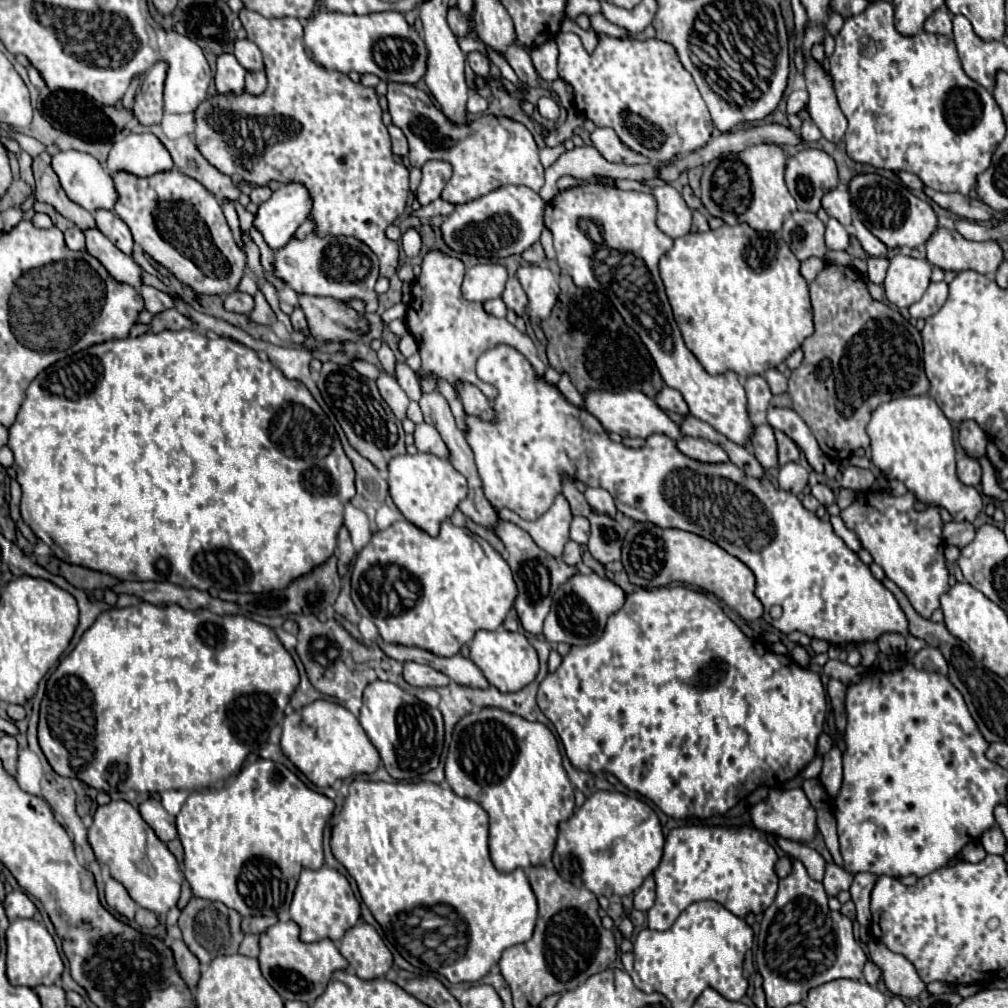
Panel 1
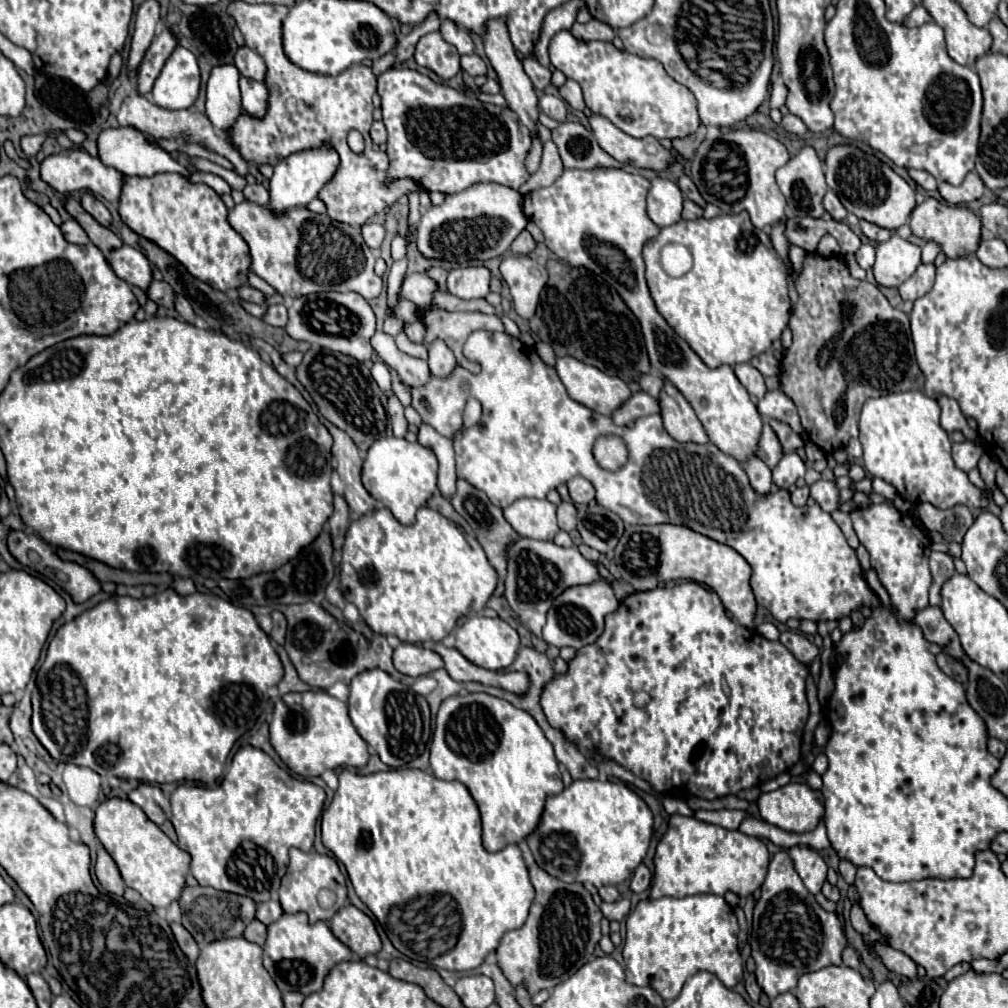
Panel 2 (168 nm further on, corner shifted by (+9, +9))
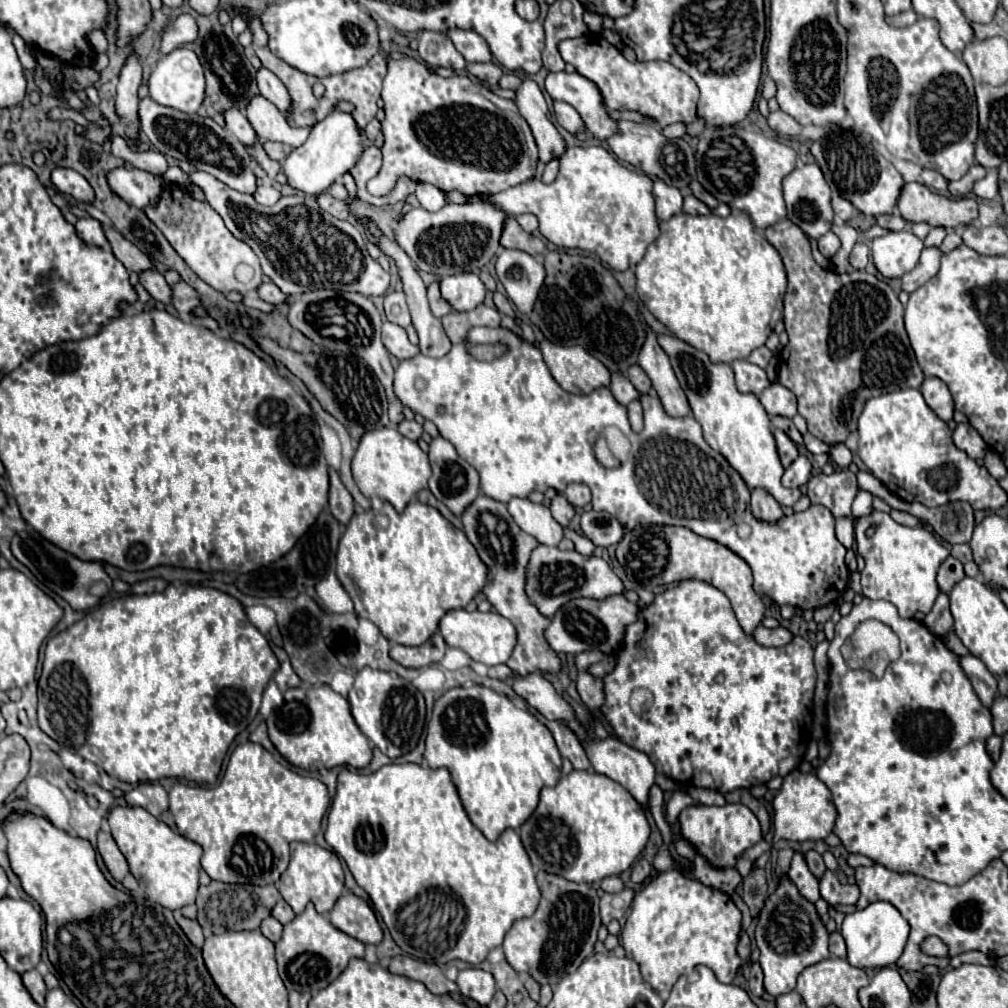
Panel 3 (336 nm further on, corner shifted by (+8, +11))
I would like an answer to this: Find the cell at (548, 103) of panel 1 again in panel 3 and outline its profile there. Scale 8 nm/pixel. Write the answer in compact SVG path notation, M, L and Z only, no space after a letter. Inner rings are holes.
M554 102L554 114L556 114L558 124L560 124L562 128L566 128L570 134L586 132L580 114L578 114L570 104L566 104L566 102Z

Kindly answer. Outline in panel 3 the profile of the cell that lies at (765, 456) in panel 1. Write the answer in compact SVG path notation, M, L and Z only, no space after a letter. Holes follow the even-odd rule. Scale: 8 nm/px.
M774 430L774 438L776 438L776 444L778 444L778 454L780 454L782 466L788 468L798 458L798 448L782 430Z

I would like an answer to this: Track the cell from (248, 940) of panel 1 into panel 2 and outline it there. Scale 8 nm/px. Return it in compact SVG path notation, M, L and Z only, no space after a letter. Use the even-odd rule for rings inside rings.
M259 920L249 922L249 926L243 932L243 938L249 940L249 942L253 942L253 944L263 946L263 942L265 942L265 924L261 924Z

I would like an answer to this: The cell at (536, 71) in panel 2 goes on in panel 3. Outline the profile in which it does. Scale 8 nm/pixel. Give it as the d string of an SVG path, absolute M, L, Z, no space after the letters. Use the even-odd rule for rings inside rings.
M550 72L546 78L546 90L552 100L574 106L594 138L604 142L618 132L618 122L610 118L600 88L582 74Z

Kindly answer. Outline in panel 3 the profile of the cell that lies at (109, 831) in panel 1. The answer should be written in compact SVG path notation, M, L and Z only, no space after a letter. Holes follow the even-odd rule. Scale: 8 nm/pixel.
M118 806L110 812L108 824L118 848L130 864L130 872L146 892L146 898L162 904L168 910L180 910L196 902L202 858L200 844L172 832L164 822L154 818L144 808Z

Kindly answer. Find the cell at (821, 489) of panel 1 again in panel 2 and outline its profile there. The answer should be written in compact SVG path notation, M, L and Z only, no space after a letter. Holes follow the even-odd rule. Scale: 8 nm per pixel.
M817 480L811 486L811 496L813 500L825 510L825 512L833 512L839 506L839 496L837 496L837 488L833 482L827 480Z

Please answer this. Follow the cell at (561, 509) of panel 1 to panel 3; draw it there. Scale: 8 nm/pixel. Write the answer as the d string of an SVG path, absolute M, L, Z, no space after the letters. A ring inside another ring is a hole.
M514 498L508 502L508 512L524 532L532 534L544 546L558 546L564 536L562 526L544 504L534 504L528 498Z

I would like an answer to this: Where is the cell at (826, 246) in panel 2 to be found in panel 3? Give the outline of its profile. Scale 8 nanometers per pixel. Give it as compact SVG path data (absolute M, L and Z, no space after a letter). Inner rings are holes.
M826 232L826 234L818 240L818 248L820 248L820 252L830 260L830 258L840 250L840 240L838 240L838 236L836 236L834 232Z

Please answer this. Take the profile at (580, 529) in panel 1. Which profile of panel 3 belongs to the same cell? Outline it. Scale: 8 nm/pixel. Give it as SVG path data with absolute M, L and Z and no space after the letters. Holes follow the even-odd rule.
M556 494L550 502L550 512L554 516L554 520L560 524L560 526L568 526L568 522L572 520L574 516L574 508L572 504L562 496L562 494Z

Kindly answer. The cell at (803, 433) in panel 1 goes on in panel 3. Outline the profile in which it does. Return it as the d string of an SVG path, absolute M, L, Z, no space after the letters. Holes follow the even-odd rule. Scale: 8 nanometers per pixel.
M772 382L766 388L766 392L762 392L760 404L770 416L786 416L786 418L796 416L796 396L780 382Z

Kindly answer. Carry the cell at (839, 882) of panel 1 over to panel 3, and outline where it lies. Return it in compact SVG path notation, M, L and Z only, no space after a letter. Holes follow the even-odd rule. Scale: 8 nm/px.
M800 852L794 854L788 876L790 876L790 880L794 882L794 886L798 888L798 892L800 892L806 900L816 902L816 900L820 898L820 892L818 892L818 880L816 880L814 874L808 870L806 860L802 858Z

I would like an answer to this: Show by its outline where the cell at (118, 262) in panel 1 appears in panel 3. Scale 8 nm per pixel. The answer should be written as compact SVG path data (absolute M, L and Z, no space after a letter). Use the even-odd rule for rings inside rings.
M148 270L140 274L140 284L148 290L148 294L162 304L172 304L172 288L168 286L168 282L164 280L164 276L160 272Z

